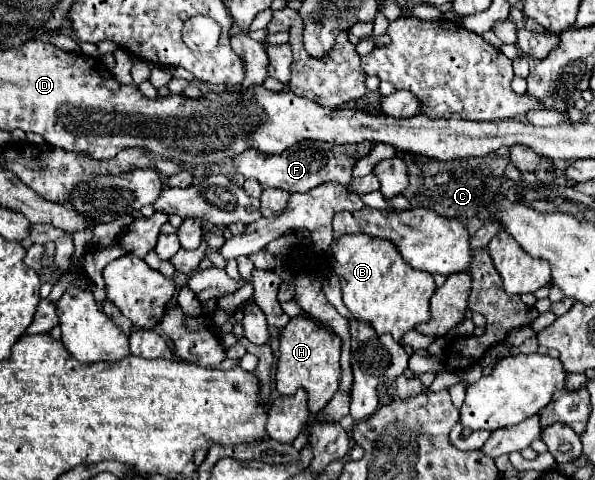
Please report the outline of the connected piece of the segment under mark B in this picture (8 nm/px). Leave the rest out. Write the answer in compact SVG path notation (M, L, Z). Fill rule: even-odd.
M362 233L342 235L330 245L328 259L334 273L340 277L344 305L356 319L370 321L378 335L390 333L396 341L400 341L400 337L414 329L414 325L430 319L428 303L436 291L434 277L404 263L392 241Z

